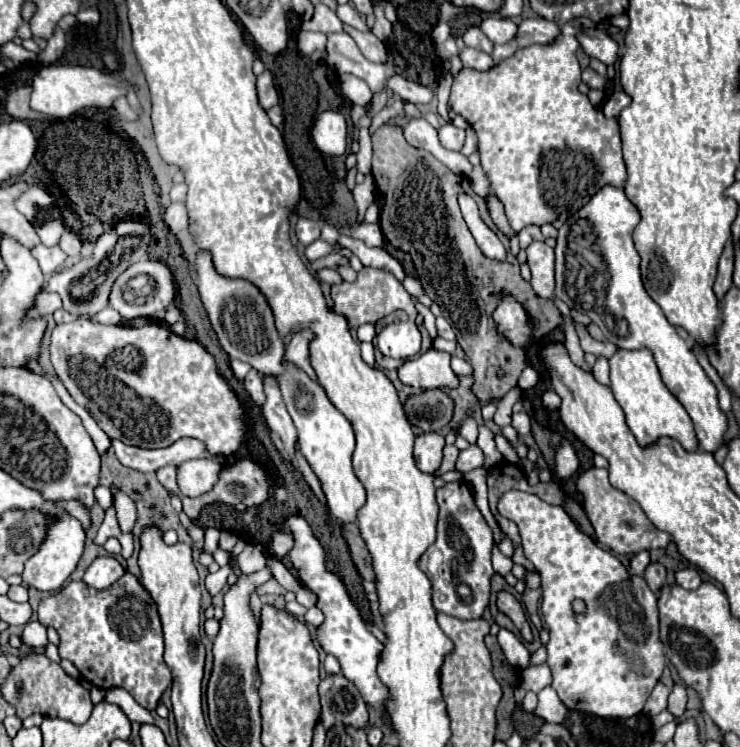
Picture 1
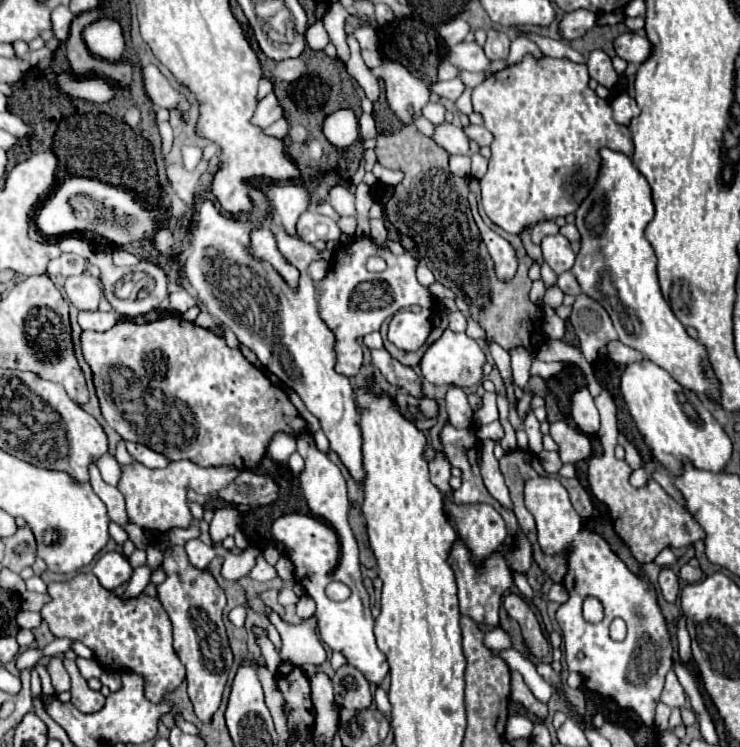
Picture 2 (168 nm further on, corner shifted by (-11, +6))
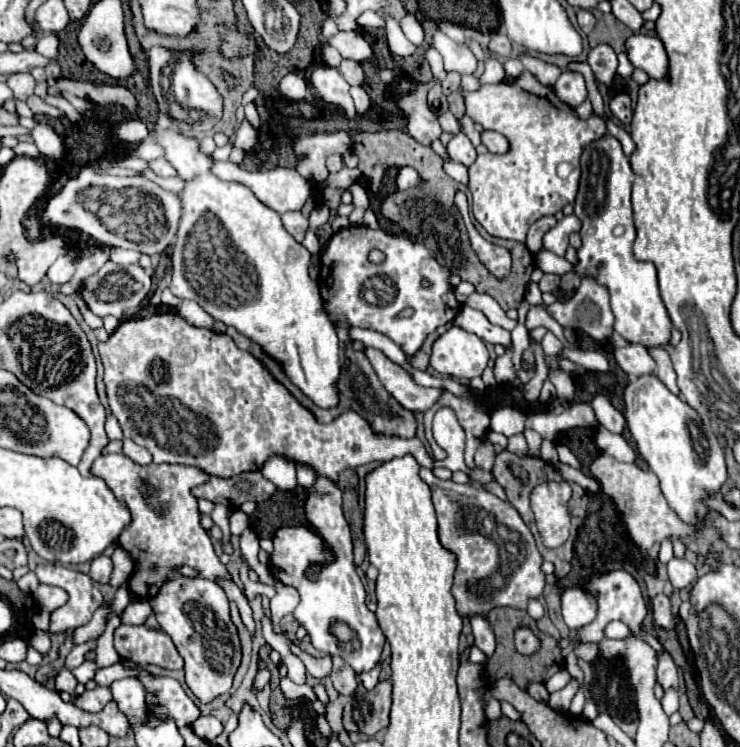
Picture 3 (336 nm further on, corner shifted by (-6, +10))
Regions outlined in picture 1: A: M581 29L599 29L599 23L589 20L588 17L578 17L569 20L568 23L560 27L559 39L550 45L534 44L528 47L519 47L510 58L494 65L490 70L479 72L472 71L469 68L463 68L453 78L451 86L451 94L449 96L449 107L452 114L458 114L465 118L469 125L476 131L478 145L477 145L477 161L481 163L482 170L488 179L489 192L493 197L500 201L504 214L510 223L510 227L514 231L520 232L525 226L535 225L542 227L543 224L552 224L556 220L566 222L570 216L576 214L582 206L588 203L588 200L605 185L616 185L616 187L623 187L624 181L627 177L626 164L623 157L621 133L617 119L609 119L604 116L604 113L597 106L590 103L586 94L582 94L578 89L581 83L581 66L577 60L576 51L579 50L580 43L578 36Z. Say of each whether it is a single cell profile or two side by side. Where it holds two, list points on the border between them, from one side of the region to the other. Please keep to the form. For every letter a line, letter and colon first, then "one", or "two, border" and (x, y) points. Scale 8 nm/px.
A: one

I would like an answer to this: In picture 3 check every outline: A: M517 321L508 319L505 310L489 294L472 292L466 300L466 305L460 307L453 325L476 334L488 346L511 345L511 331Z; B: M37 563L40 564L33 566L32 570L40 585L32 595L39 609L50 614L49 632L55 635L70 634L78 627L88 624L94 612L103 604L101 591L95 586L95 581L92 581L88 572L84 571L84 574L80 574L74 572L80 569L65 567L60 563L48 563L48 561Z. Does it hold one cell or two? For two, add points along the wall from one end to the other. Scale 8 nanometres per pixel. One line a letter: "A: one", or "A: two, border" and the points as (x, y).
A: two, border (466, 305), (478, 309), (492, 323), (510, 331)
B: two, border (40, 584), (56, 585), (61, 587), (68, 595), (67, 600), (62, 605), (49, 613)

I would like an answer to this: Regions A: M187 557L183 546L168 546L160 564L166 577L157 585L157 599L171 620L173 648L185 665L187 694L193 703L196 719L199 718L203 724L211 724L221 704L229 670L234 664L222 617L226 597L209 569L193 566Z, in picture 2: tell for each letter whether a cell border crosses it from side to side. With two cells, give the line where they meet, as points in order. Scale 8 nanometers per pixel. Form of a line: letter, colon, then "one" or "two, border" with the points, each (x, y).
A: one

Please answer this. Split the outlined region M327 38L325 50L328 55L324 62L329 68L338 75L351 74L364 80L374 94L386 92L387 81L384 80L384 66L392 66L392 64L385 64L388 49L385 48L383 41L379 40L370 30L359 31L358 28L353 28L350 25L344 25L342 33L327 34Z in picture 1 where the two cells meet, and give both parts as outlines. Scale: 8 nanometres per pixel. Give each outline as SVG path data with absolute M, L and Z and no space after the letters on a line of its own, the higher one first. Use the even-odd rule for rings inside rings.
M344 25L343 31L346 31L356 41L358 49L366 57L366 60L375 63L387 62L388 49L385 48L385 43L379 40L373 32L370 30L359 31L358 28L353 28L350 25Z
M346 31L327 34L327 38L328 41L325 50L328 55L324 62L327 63L329 68L333 69L338 75L351 74L364 80L364 83L368 84L374 94L386 92L387 81L384 80L384 66L392 66L392 64L375 63L366 60L366 57L358 49L356 41Z

